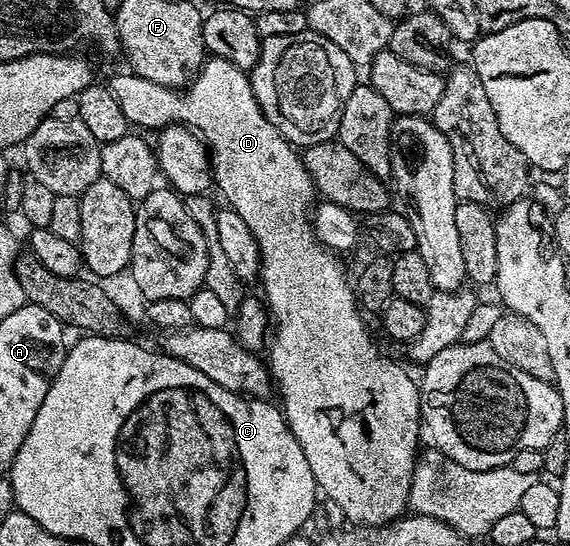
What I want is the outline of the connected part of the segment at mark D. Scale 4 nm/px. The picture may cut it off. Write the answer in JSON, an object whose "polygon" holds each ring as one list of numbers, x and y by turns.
{"polygon":[[216,57,206,58,205,64,201,66,201,71,194,77,192,83,184,89,155,85,155,81,147,81,143,77,132,73,124,74,115,76,111,81,108,80,107,86,112,91,115,101,119,101,119,109,123,109,123,113,129,118,130,124,133,124,136,128,139,126,160,129,169,127,172,123,179,123,182,127,188,127,196,131,201,136,206,148,211,152,211,170,216,190,221,190,221,195,225,198,224,202,234,211,237,211,239,217,243,217,243,221,247,221,247,229,251,229,251,233,259,245,259,253,261,254,259,287,265,290,263,299,267,304,273,326,271,342,267,347,267,352,269,351,269,355,267,354,269,374,275,384,275,391,281,394,279,406,285,416,287,425,291,429,291,433,295,433,295,441,299,441,299,445,303,449,303,457,307,457,307,465,311,465,311,473,315,477,318,488,323,492,324,498,326,495,327,498,333,499,334,505,353,522,350,523,353,525,379,528,402,518,409,507,409,486,413,480,413,465,416,463,419,454,417,434,422,434,423,431,421,388,416,378,412,379,395,360,381,355,380,349,373,344,373,339,369,336,368,329,365,328,364,317,366,318,366,316,358,304,355,287,350,276,349,279,345,276,345,271,341,268,340,261,337,260,340,258,330,251,324,243,321,243,317,239,317,234,313,232,311,208,315,203,315,188,313,179,307,173,304,158,299,154,298,148,285,140,275,129,275,125,271,125,271,121,267,121,267,117,255,101,250,76,239,70,235,65,231,65,231,61]]}

